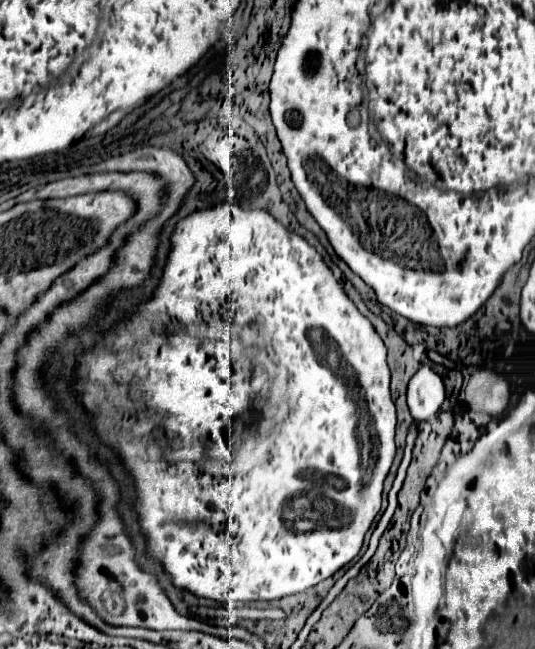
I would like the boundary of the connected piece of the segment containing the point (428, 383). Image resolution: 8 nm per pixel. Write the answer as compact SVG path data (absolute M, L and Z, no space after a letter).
M421 366L417 374L411 378L407 388L407 404L411 416L417 422L427 422L439 412L443 400L445 400L443 380L429 366Z

